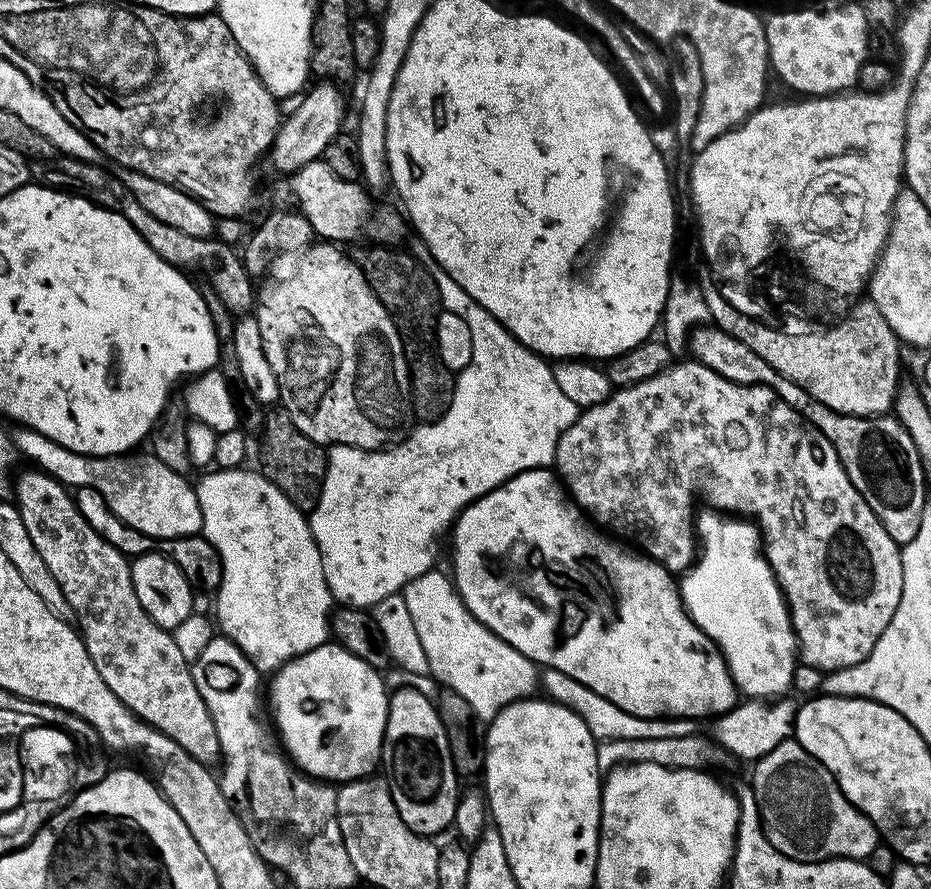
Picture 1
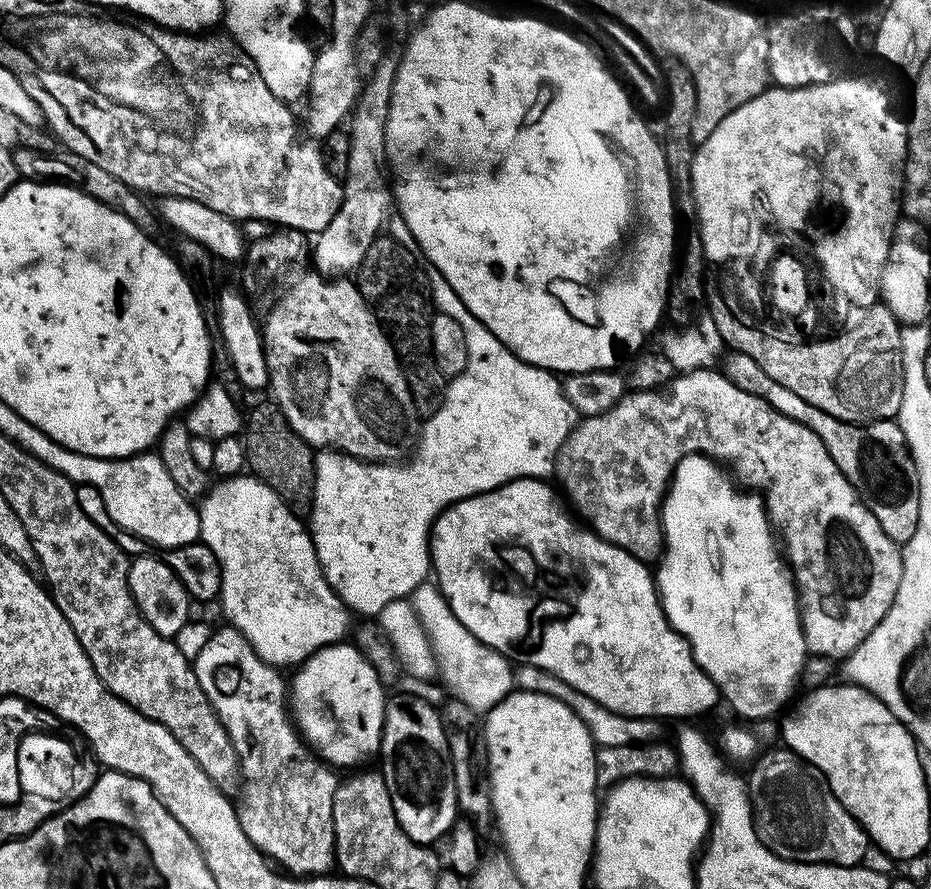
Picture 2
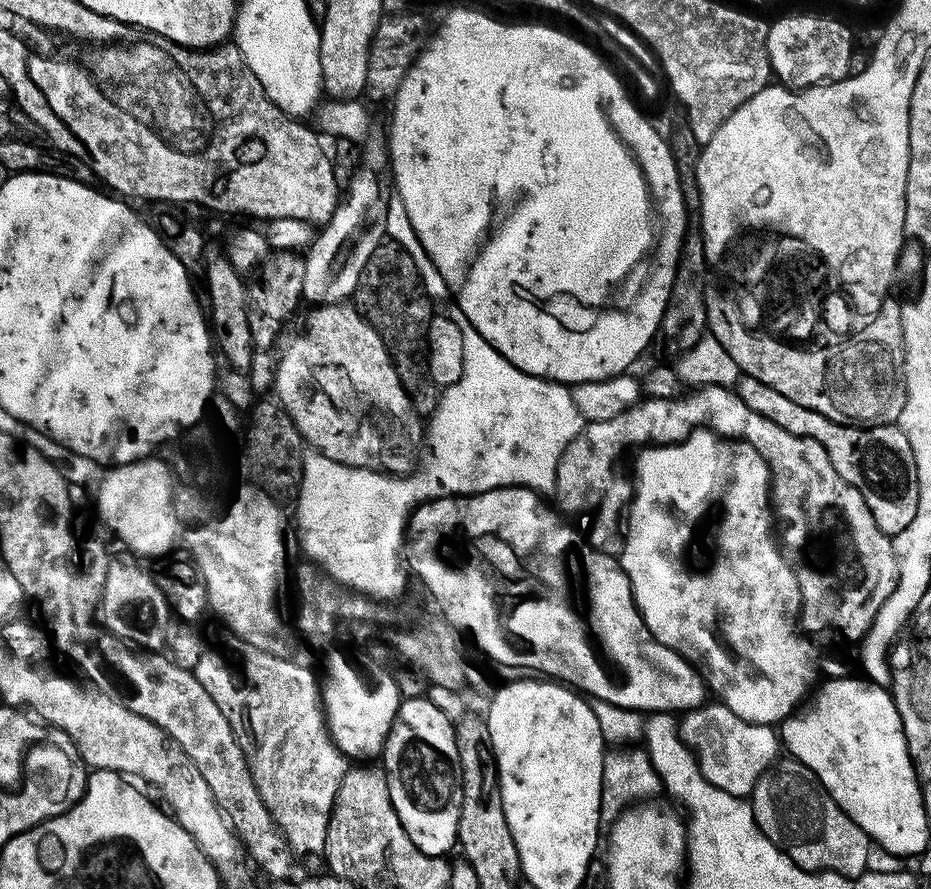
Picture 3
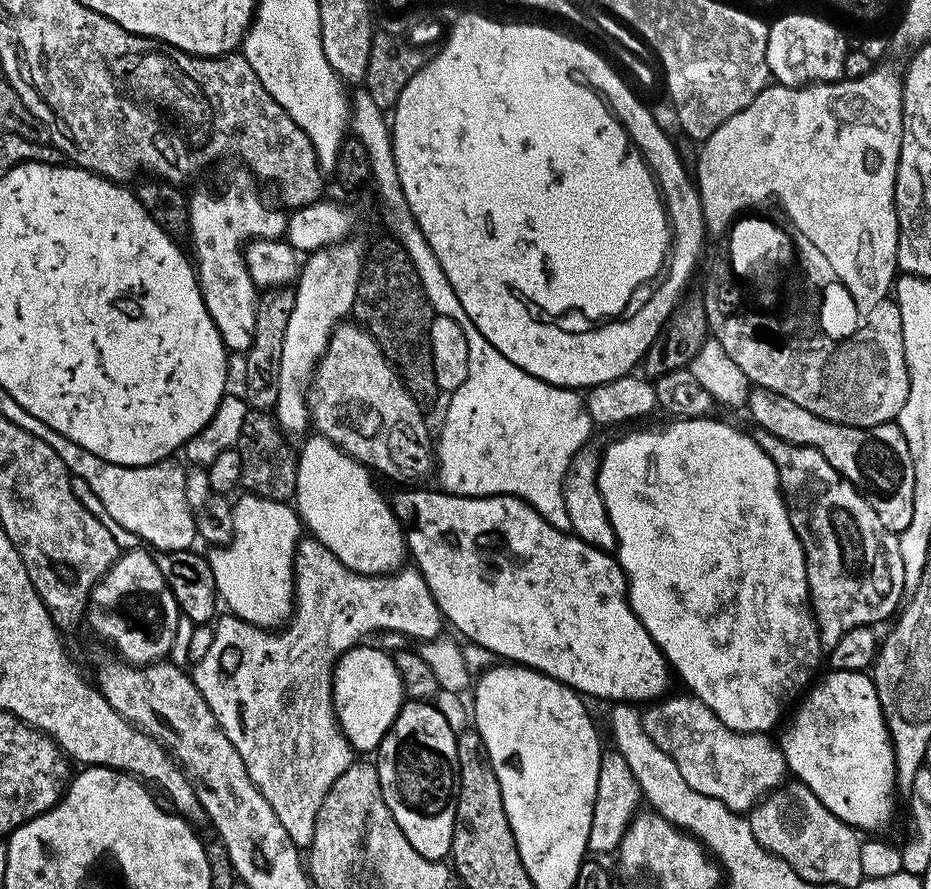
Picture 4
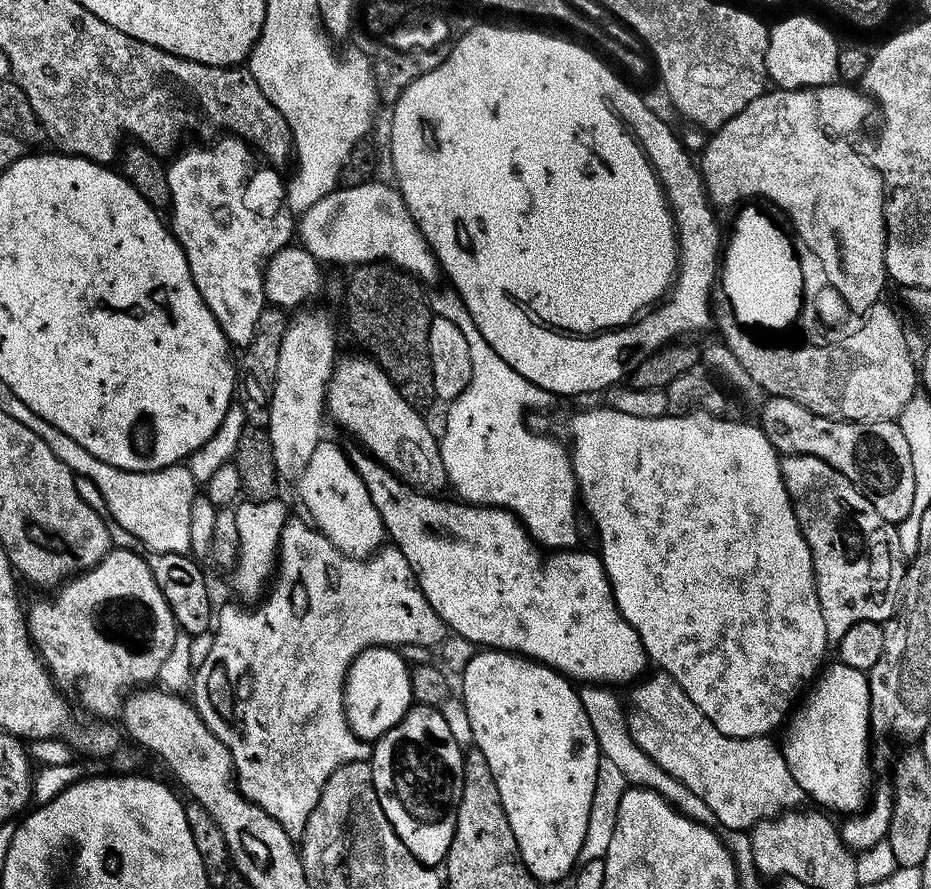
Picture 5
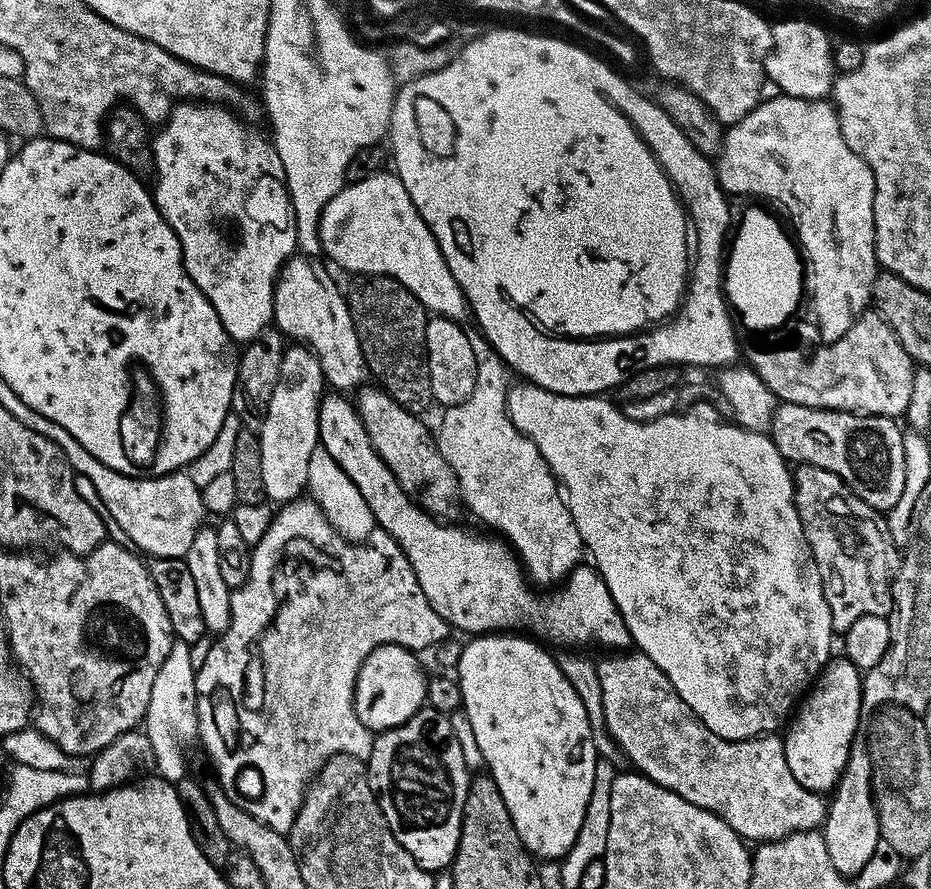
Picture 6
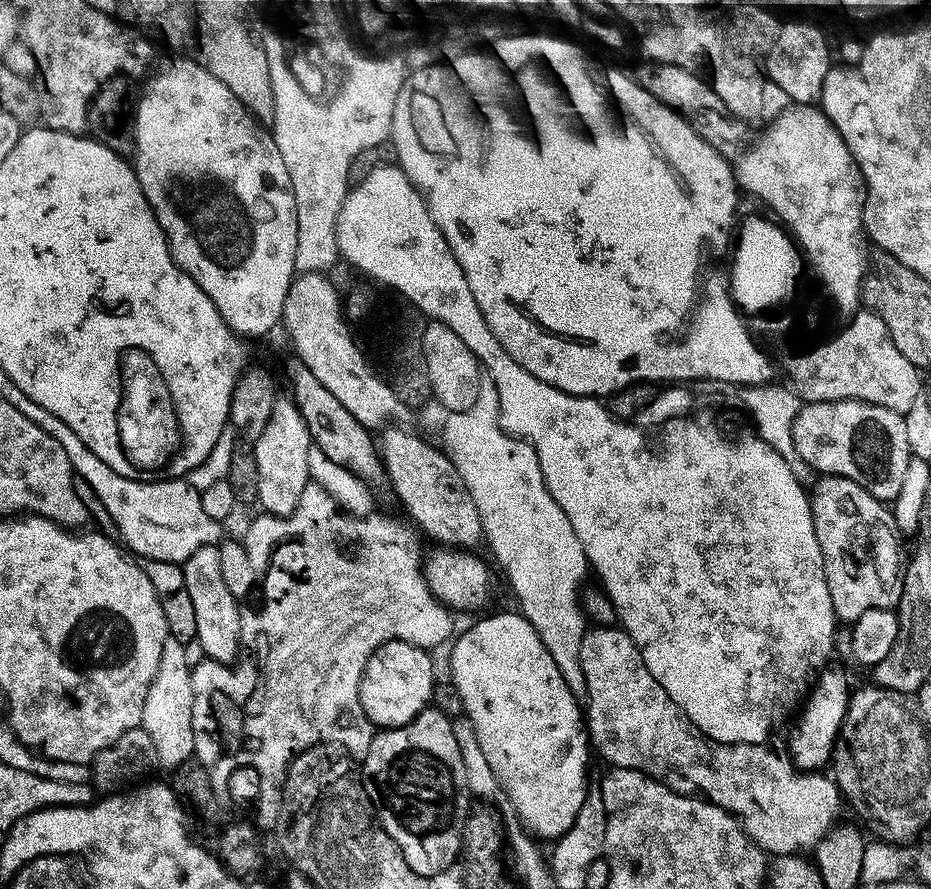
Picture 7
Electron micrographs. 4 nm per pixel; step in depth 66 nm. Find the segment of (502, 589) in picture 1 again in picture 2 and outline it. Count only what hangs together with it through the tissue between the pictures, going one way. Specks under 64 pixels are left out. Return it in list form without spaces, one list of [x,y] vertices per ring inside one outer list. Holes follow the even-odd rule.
[[[512,480],[492,492],[483,492],[465,500],[459,500],[440,513],[432,523],[430,537],[430,568],[434,573],[435,583],[449,604],[455,618],[466,630],[487,647],[498,651],[517,665],[529,664],[541,668],[551,676],[556,676],[581,697],[588,697],[604,708],[626,717],[649,718],[648,716],[700,716],[715,706],[721,694],[716,684],[703,670],[696,665],[692,657],[692,647],[684,637],[679,636],[668,625],[664,609],[660,607],[660,598],[654,583],[653,573],[633,553],[625,548],[604,546],[600,552],[600,564],[596,561],[596,548],[592,545],[594,536],[587,527],[576,528],[574,521],[568,517],[569,509],[558,495],[557,489],[551,488],[548,482],[538,480]]]

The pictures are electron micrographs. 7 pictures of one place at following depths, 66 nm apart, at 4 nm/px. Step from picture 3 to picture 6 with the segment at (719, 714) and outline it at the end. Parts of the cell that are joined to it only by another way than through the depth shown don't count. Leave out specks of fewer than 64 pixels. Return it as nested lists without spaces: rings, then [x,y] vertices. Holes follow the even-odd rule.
[[[624,650],[619,654],[608,654],[604,661],[596,664],[596,673],[598,674],[598,682],[602,682],[602,706],[604,710],[604,727],[607,735],[613,744],[620,749],[623,759],[629,760],[631,767],[639,772],[641,776],[650,778],[658,786],[662,786],[666,790],[670,790],[674,794],[678,794],[682,798],[686,798],[686,802],[690,802],[699,808],[710,810],[716,816],[722,817],[725,822],[734,829],[741,827],[740,823],[744,820],[744,828],[742,827],[742,835],[748,842],[763,842],[766,840],[780,840],[784,836],[790,835],[792,832],[806,832],[812,829],[819,829],[825,822],[826,800],[821,793],[812,792],[808,788],[803,788],[798,782],[798,778],[794,778],[794,774],[790,774],[790,766],[786,766],[786,754],[784,753],[784,742],[779,735],[765,734],[763,736],[754,736],[750,740],[727,740],[726,738],[718,738],[718,734],[714,734],[714,730],[710,730],[696,715],[690,710],[690,706],[686,706],[686,702],[682,702],[682,698],[678,698],[678,690],[674,690],[674,686],[670,686],[670,678],[666,678],[666,674],[662,674],[662,670],[658,670],[658,666],[654,666],[654,662],[650,662],[650,658],[646,658],[646,654],[639,650]]]

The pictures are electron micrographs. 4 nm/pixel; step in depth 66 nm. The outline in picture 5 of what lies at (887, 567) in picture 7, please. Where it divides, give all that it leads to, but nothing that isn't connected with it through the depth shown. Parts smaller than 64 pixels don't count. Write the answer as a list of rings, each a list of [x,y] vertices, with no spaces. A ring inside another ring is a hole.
[[[806,454],[784,456],[780,462],[780,473],[788,496],[792,499],[792,509],[798,518],[798,526],[810,546],[816,593],[822,606],[822,622],[826,622],[829,641],[838,642],[842,634],[846,634],[846,630],[850,630],[850,626],[858,622],[880,624],[891,620],[896,614],[906,571],[906,557],[900,548],[897,525],[891,520],[884,520],[882,514],[874,510],[867,495],[837,469],[822,462],[822,458]]]

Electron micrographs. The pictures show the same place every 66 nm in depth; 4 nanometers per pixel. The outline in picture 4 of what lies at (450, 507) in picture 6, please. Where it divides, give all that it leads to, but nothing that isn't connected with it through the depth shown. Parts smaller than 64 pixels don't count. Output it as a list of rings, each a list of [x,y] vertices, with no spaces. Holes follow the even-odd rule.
[[[355,322],[337,324],[322,358],[316,364],[316,371],[312,373],[308,393],[311,427],[348,456],[353,456],[365,468],[377,473],[380,471],[392,480],[405,480],[408,483],[405,485],[412,486],[424,482],[434,472],[434,440],[428,437],[428,424],[420,412],[423,412],[422,405],[414,402],[400,380],[400,375],[385,358],[384,351],[373,336]]]

